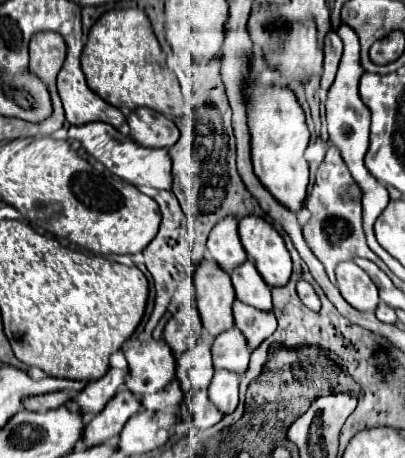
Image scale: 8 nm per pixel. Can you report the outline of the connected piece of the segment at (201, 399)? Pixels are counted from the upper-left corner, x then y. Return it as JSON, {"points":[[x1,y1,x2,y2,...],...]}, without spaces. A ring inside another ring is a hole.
{"points":[[202,389,202,391,194,393,192,397,188,397,186,405,188,405,188,411,192,413,192,423,196,427,212,427,214,423,218,423,224,417,224,413,220,413,216,409,216,405,208,399,206,389]]}

